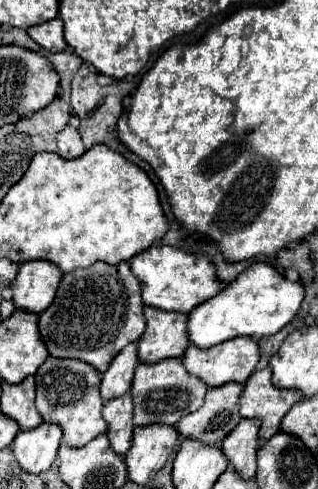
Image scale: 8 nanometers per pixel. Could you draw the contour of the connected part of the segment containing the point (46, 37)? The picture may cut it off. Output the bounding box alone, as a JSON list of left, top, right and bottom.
[28,19,66,53]

